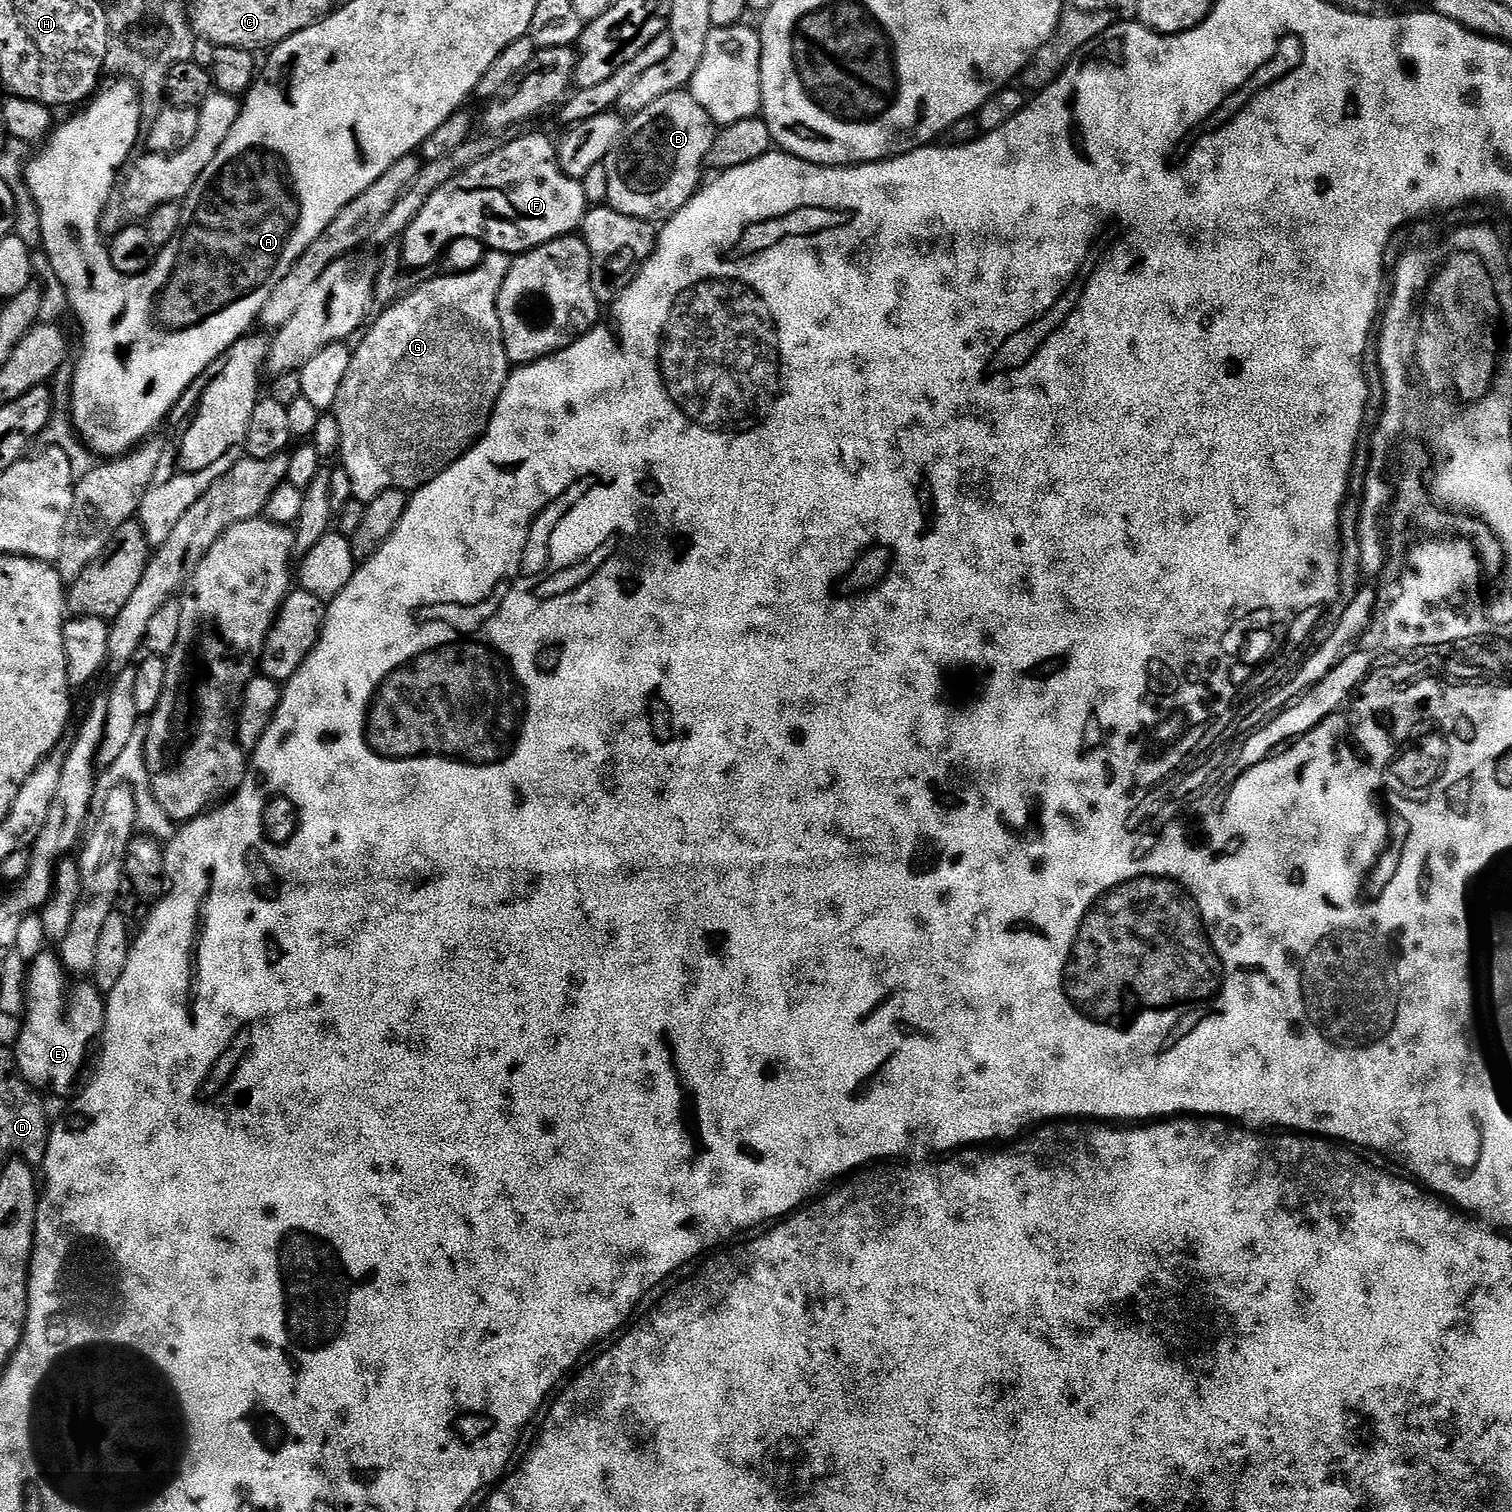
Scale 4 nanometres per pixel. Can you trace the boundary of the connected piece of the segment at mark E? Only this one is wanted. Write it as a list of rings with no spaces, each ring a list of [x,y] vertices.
[[[45,950],[40,952],[30,962],[26,972],[26,1011],[22,1016],[20,1037],[16,1039],[14,1049],[15,1067],[27,1084],[41,1093],[53,1092],[56,1096],[75,1097],[82,1087],[80,1075],[84,1072],[84,1063],[91,1061],[98,1041],[104,1035],[104,1010],[106,1000],[97,992],[96,985],[91,982],[80,982],[76,989],[68,996],[68,983],[70,977],[64,970],[64,964],[55,951]]]

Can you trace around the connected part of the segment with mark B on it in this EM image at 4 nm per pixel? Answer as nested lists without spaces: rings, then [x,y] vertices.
[[[691,91],[666,94],[666,98],[658,98],[646,110],[635,113],[625,123],[618,142],[604,159],[606,166],[606,186],[608,187],[607,207],[618,210],[618,214],[630,214],[630,218],[649,222],[667,222],[675,212],[682,210],[686,202],[701,187],[700,171],[705,171],[704,159],[710,154],[710,146],[714,142],[718,128],[713,124],[710,114],[694,102]]]

